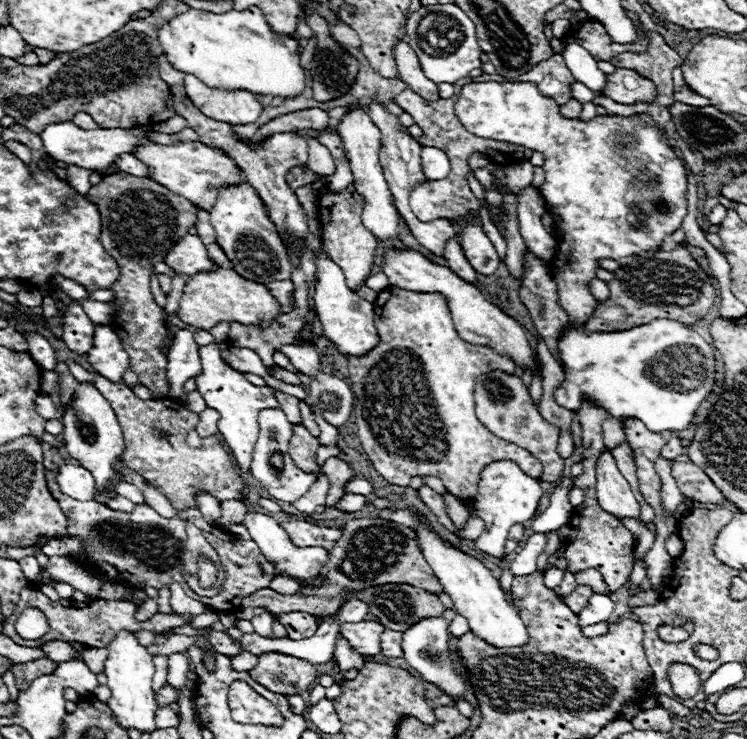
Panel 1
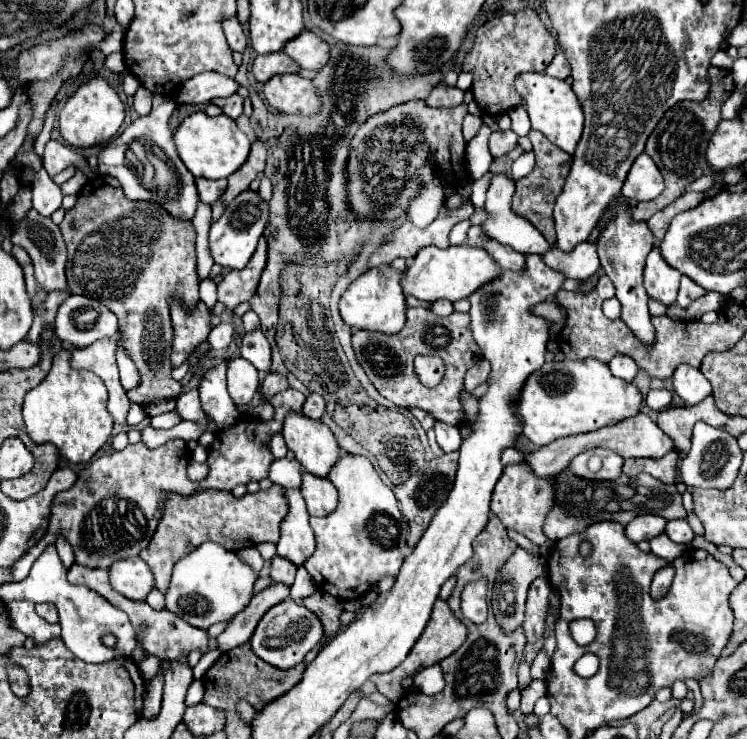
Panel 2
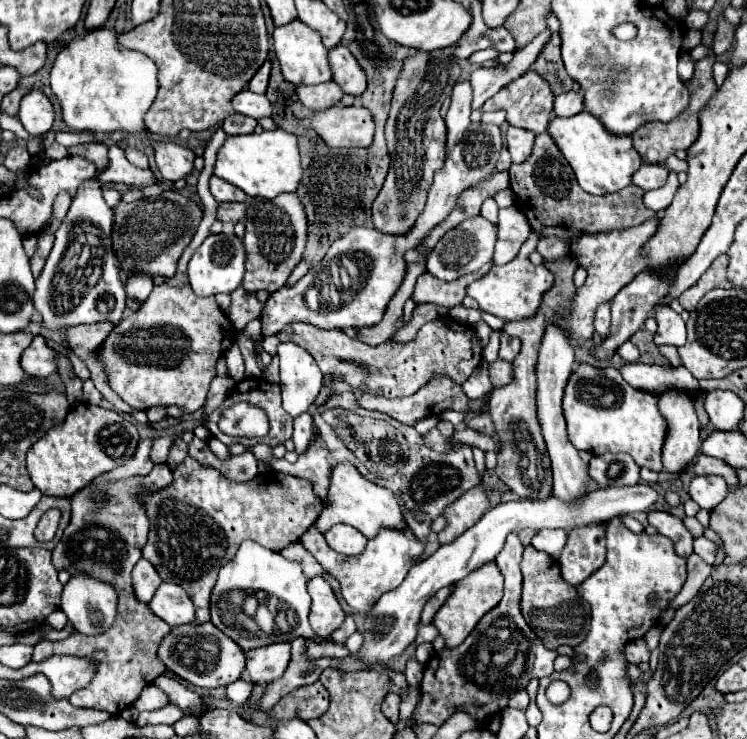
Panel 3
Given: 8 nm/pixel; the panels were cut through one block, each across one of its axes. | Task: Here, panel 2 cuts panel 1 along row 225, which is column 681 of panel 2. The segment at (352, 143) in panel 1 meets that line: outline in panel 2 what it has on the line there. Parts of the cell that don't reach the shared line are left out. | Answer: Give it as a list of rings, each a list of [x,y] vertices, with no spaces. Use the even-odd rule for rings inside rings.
[[[680,364],[672,376],[676,394],[688,404],[694,406],[702,402],[708,394],[712,394],[710,382],[704,378],[704,374],[698,368],[692,368],[688,364]]]

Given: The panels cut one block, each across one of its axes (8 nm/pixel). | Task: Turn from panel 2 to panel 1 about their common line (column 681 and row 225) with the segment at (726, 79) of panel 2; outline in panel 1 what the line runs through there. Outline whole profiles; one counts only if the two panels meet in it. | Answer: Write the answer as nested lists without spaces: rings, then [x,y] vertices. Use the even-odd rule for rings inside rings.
[[[126,172],[102,176],[102,180],[90,188],[88,198],[98,206],[102,216],[102,244],[108,254],[118,262],[120,278],[112,286],[118,300],[112,302],[122,306],[122,326],[116,328],[122,344],[130,356],[130,370],[138,376],[140,384],[146,386],[152,396],[168,396],[170,384],[166,380],[166,356],[160,352],[162,340],[166,338],[164,308],[160,308],[150,292],[150,276],[156,262],[164,262],[164,254],[198,222],[198,208],[170,192],[166,186],[138,178]]]

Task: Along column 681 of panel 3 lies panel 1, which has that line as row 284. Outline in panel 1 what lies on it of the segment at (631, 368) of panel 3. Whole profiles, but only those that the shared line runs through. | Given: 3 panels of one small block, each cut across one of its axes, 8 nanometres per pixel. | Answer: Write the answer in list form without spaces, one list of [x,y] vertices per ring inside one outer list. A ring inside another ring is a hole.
[[[378,272],[378,274],[372,274],[372,276],[366,280],[366,286],[370,286],[370,288],[372,288],[372,290],[376,290],[376,292],[382,292],[384,288],[388,288],[388,286],[390,286],[390,282],[388,282],[386,274]]]

